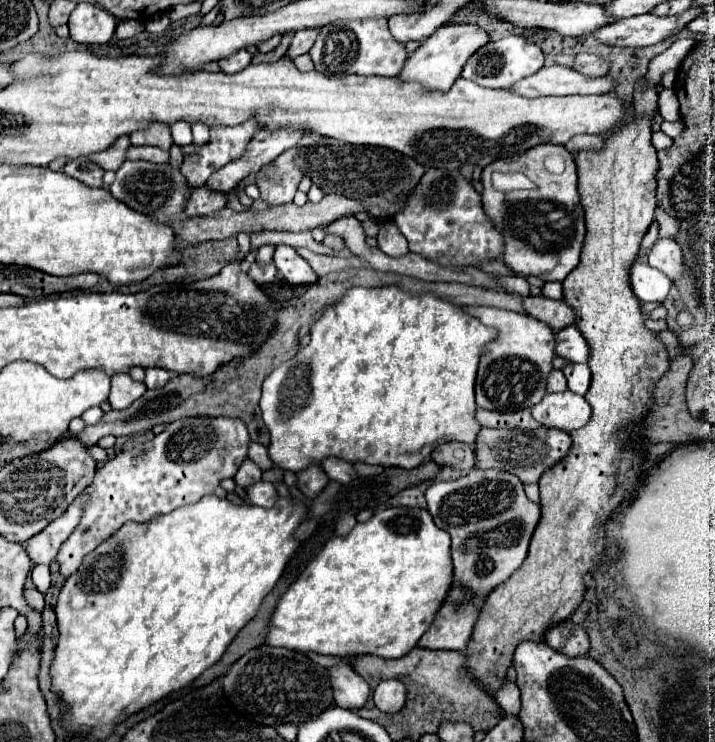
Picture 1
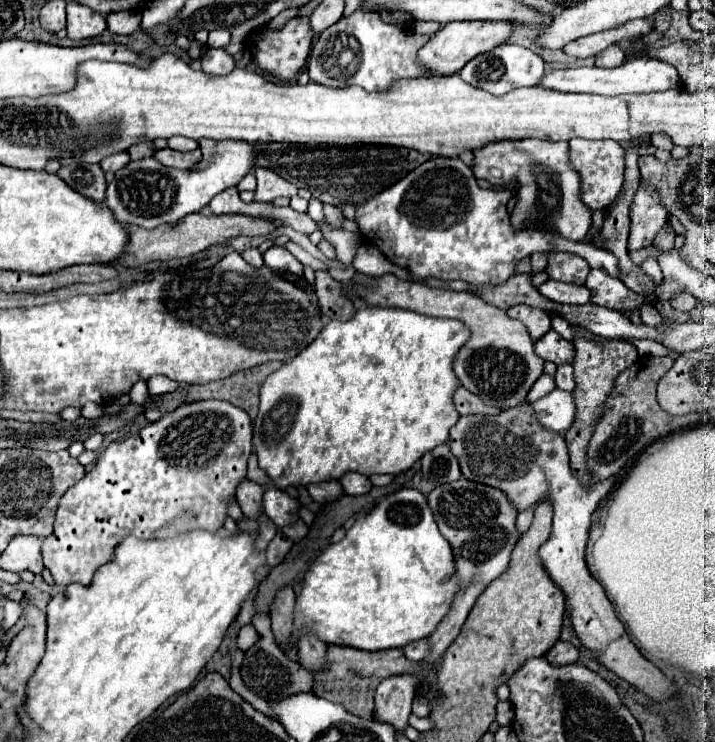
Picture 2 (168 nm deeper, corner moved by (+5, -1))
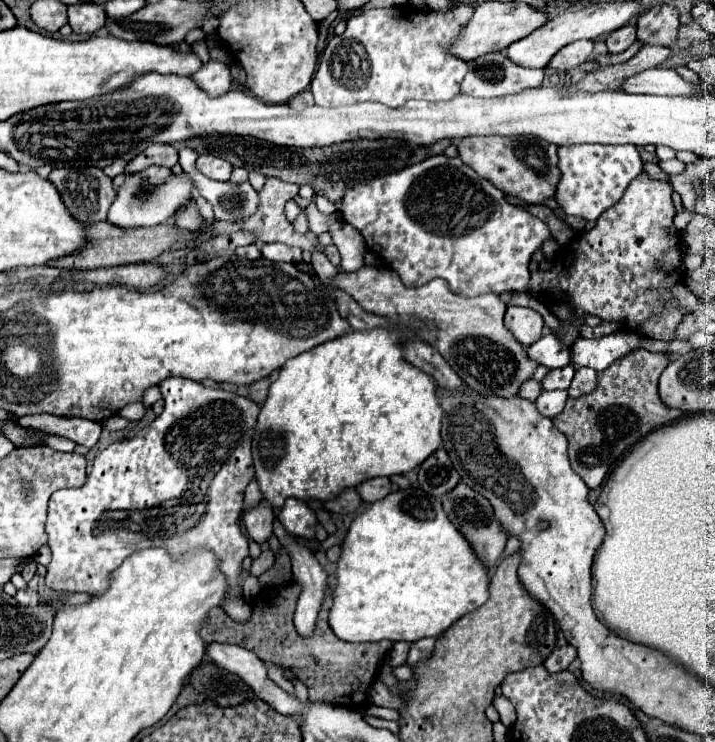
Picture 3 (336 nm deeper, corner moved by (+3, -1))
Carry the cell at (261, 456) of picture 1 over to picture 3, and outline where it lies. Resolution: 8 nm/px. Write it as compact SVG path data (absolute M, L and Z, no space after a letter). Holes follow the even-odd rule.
M253 479L249 485L247 485L247 491L245 491L245 507L253 507L257 501L263 499L263 493L257 485L257 479Z

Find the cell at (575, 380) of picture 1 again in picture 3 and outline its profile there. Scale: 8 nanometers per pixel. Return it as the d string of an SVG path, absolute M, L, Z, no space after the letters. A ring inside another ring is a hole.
M567 365L567 367L563 367L563 369L551 369L551 371L543 377L541 385L543 385L543 389L547 389L547 391L551 391L551 389L569 389L569 383L571 383L571 379L573 379L573 373L575 373L575 367L573 367L573 365Z

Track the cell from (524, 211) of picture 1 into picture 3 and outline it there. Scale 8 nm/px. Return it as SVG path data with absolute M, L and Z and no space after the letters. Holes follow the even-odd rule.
M467 137L459 141L459 157L503 193L511 193L529 205L541 205L555 197L555 187L561 179L561 171L557 169L557 147L547 145L543 149L543 141L535 137ZM527 157L535 157L539 163L529 163Z

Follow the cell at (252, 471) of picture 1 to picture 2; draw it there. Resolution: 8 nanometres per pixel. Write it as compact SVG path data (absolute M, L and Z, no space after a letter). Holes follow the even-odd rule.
M245 479L241 483L241 487L237 487L237 503L245 517L257 519L259 515L263 515L263 507L261 507L263 493L265 493L265 489L249 479Z

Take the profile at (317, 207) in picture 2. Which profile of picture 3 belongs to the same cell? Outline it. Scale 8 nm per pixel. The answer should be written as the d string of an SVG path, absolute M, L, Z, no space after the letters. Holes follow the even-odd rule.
M343 221L329 225L329 233L333 237L333 245L341 253L341 269L343 271L361 269L365 265L363 255L367 251L363 235L359 235L349 223L343 223Z

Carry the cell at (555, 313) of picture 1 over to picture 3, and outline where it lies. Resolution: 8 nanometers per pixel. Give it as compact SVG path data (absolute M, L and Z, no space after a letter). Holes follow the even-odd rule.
M507 307L505 325L525 347L533 345L545 331L543 317L529 307Z

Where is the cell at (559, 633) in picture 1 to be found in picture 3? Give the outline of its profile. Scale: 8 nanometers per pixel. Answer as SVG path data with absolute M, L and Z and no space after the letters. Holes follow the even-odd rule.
M565 645L565 647L555 647L553 653L547 657L547 661L543 663L545 669L549 673L557 673L557 671L563 671L567 669L577 657L577 649L573 645Z

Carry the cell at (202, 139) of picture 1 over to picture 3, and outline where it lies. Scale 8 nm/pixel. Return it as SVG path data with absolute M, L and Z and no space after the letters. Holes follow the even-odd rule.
M151 165L145 171L129 173L125 175L125 181L121 187L117 187L117 199L109 209L109 223L115 223L117 227L155 227L171 219L181 207L193 201L197 197L195 183L191 183L191 177L187 173L175 175L165 173L165 167Z

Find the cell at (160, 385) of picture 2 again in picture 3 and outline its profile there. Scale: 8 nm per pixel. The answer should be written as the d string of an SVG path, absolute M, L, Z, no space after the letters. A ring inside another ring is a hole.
M167 377L159 383L163 401L165 401L165 409L163 413L145 429L141 429L133 439L125 439L125 441L117 441L111 443L107 449L103 449L95 461L93 461L93 469L87 477L87 483L77 487L77 489L59 489L51 495L49 499L49 517L47 517L47 535L49 535L49 549L51 549L51 563L47 565L47 575L45 575L45 583L47 587L59 591L59 593L103 593L107 589L107 575L117 569L123 559L127 555L131 555L137 549L145 549L145 547L163 547L167 549L171 555L181 555L183 551L195 549L195 547L207 547L211 551L215 551L215 555L221 559L219 569L227 575L229 579L229 589L237 589L239 585L239 571L241 571L241 561L249 555L249 545L247 545L247 537L241 533L237 519L241 517L243 511L243 493L245 487L249 485L249 481L253 479L253 459L251 459L251 439L253 439L253 431L257 425L257 415L259 415L259 405L253 403L247 397L241 397L237 393L225 391L225 389L213 389L213 387L203 387L191 379L181 379L181 377Z

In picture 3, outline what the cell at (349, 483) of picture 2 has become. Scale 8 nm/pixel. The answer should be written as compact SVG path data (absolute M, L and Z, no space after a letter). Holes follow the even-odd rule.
M375 477L375 479L359 483L355 489L363 501L373 503L391 493L391 481L389 481L389 477Z

